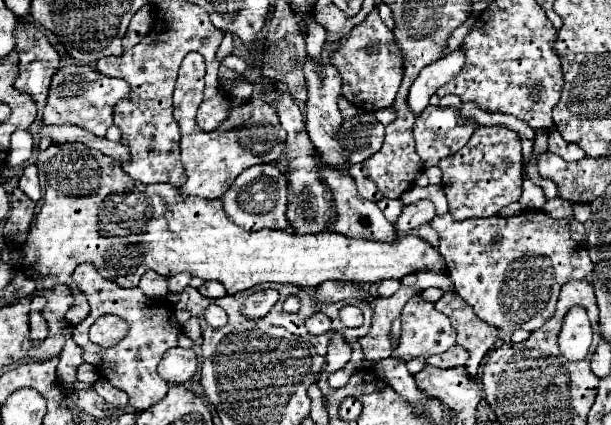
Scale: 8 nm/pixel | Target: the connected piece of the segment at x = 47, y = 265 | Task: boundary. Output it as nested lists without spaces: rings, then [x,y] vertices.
[[[52,144],[48,146],[44,152],[38,154],[38,162],[36,162],[38,170],[40,170],[40,184],[42,184],[42,206],[40,212],[36,214],[36,220],[28,232],[26,244],[20,246],[20,270],[26,270],[28,276],[36,282],[38,288],[54,288],[56,284],[66,284],[66,278],[72,274],[74,266],[82,264],[82,262],[92,262],[94,266],[98,266],[98,270],[106,270],[106,276],[114,282],[118,282],[122,288],[136,288],[142,274],[146,270],[154,270],[166,278],[180,274],[180,272],[188,272],[192,276],[198,276],[202,280],[218,280],[226,286],[228,294],[236,294],[240,290],[252,288],[260,282],[278,282],[278,284],[296,284],[302,288],[314,288],[320,286],[326,280],[346,280],[346,282],[382,282],[386,278],[396,278],[402,280],[408,274],[416,274],[416,272],[424,272],[424,270],[432,270],[438,274],[446,274],[446,262],[442,258],[442,254],[438,254],[438,250],[434,246],[430,246],[428,242],[424,242],[418,236],[398,236],[394,238],[394,242],[374,242],[374,240],[358,240],[358,238],[346,238],[342,234],[334,234],[334,232],[320,232],[320,234],[296,234],[296,232],[288,232],[288,230],[256,230],[256,232],[246,232],[238,226],[234,226],[226,214],[222,214],[222,206],[218,200],[202,200],[202,198],[182,198],[178,194],[178,190],[170,184],[142,184],[142,182],[134,182],[130,176],[126,176],[126,172],[122,170],[122,166],[104,156],[100,150],[92,150],[84,144]]]

